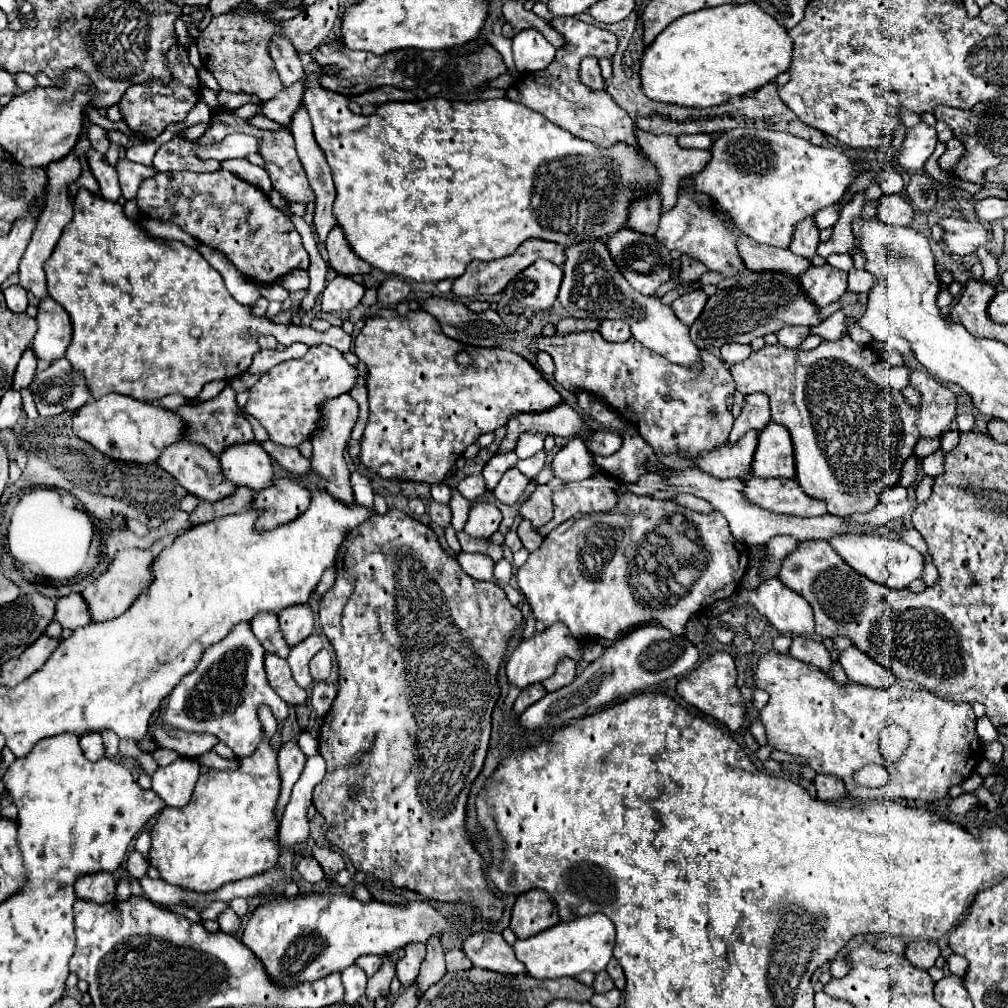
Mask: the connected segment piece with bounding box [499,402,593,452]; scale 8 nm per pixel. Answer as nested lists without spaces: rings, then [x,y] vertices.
[[[565,402],[543,410],[543,412],[517,412],[507,422],[507,438],[501,442],[499,452],[513,450],[515,438],[523,432],[539,432],[539,434],[553,434],[553,436],[589,436],[593,430],[585,426],[581,416]]]

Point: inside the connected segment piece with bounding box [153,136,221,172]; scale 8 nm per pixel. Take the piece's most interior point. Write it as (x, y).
(177, 154)

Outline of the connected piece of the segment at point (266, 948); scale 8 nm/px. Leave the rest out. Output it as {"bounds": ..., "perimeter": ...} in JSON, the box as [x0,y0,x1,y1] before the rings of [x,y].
{"bounds":[241,894,459,986],"perimeter":[[[297,894],[293,898],[287,896],[269,896],[265,902],[251,914],[241,942],[261,960],[267,976],[277,986],[295,986],[303,982],[315,982],[325,978],[331,972],[341,972],[343,968],[355,964],[355,960],[363,954],[391,954],[397,948],[405,948],[409,942],[423,942],[431,936],[445,936],[447,932],[459,928],[457,922],[449,922],[427,902],[411,902],[407,906],[393,906],[371,900],[367,904],[359,902],[347,894]]]}

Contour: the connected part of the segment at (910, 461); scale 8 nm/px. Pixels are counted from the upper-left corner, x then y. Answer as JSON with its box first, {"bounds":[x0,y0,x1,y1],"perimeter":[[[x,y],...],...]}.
{"bounds":[899,456,919,488],"perimeter":[[[915,456],[907,458],[907,462],[901,468],[901,478],[899,478],[899,484],[901,486],[909,488],[915,482],[915,478],[917,478],[917,464],[919,464],[919,460]]]}

